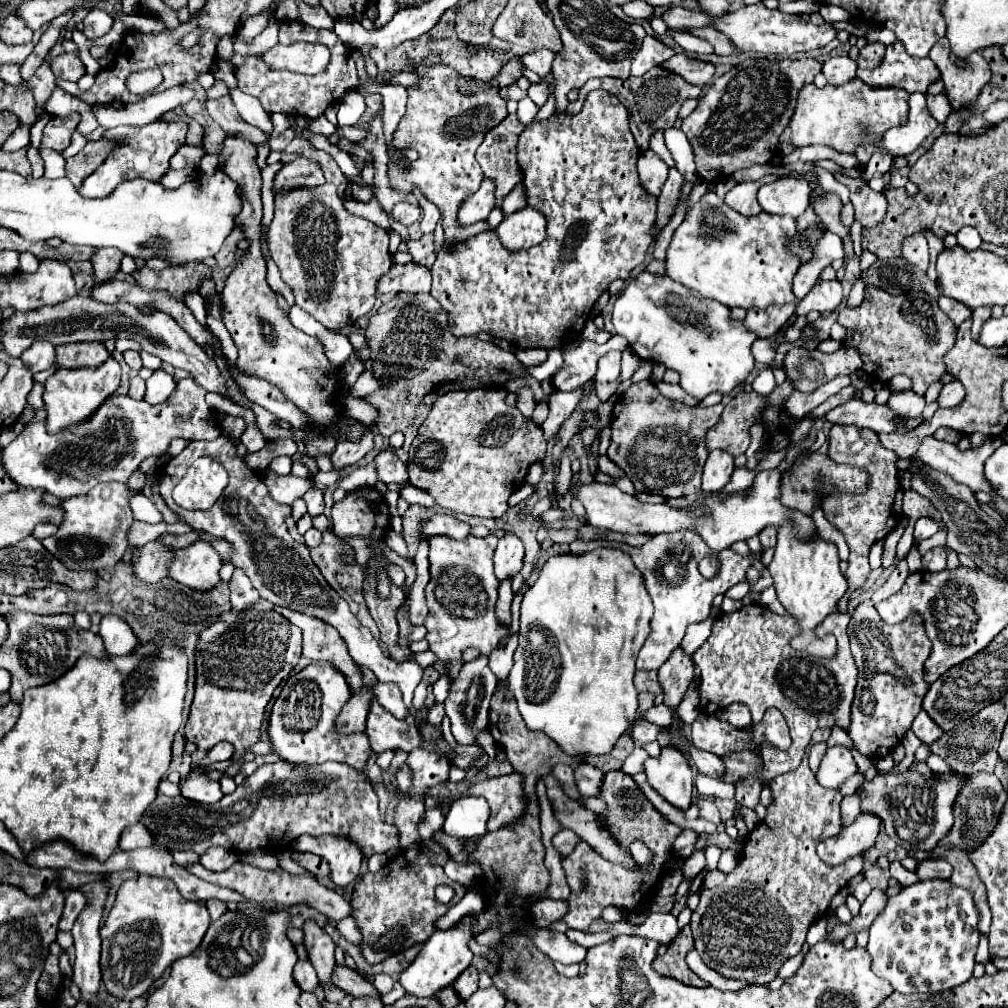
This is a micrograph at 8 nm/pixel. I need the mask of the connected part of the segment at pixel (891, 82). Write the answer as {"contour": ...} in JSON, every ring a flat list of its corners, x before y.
{"contour":[[898,41,886,47,886,55,878,69,858,71,856,77,870,87,902,87,908,93,926,93,928,85,940,79,940,73,930,57,910,57]]}

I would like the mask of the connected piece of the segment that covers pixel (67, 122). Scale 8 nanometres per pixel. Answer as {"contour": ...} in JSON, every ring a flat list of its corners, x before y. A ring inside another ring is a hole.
{"contour":[[70,113,70,115,64,115,64,117,52,115,50,121,44,127,42,145,62,153,70,145,72,131,76,129,78,123,80,123,80,113]]}

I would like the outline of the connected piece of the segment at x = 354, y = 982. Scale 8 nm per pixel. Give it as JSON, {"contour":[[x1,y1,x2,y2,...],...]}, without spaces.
{"contour":[[336,965,334,969,334,977,330,977,330,981,340,987,342,991,354,995,354,997,364,997,364,995,372,995,376,993,374,985,368,983,366,979,362,979,356,971,352,971,346,965]]}

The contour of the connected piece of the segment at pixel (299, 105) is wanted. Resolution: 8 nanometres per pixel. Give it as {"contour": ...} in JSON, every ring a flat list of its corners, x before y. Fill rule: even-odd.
{"contour":[[280,21,280,43,294,43,294,41,310,41,310,43,322,43,330,49,330,63,328,67,318,75,298,75,290,71,274,71,266,67,266,63,260,57,246,57,246,61,236,69,238,89,256,97,268,115,272,113,298,113,308,119,320,117,332,103,340,101,344,93,356,89,360,85,354,59,348,55,346,45,338,39,334,31,324,29,312,29,308,25,300,25,300,21]]}

